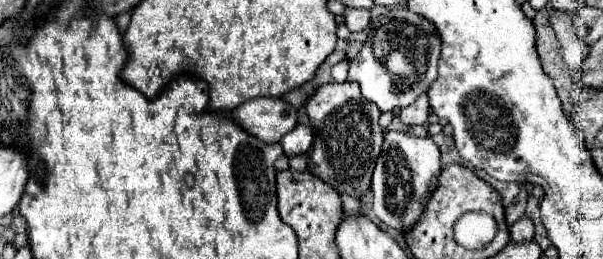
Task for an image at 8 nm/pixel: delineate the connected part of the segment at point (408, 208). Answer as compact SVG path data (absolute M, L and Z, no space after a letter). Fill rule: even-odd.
M387 131L383 141L383 151L377 159L373 173L373 213L375 217L397 231L409 231L415 221L421 217L427 199L437 187L441 173L439 147L431 137L415 137L403 131Z

